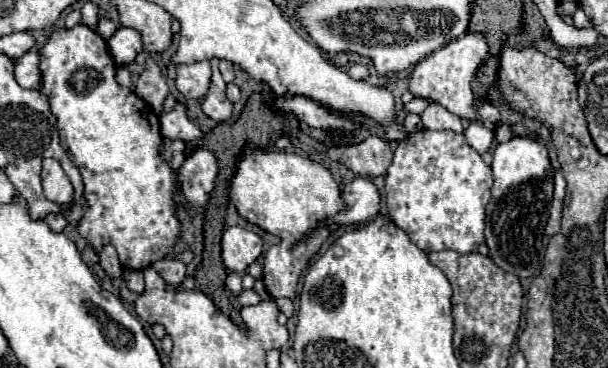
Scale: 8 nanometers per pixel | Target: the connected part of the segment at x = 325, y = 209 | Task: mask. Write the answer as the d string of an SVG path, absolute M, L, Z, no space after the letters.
M246 148L238 170L230 184L230 198L236 204L240 216L260 226L262 230L280 236L280 244L272 246L264 258L264 286L266 292L278 298L294 300L298 280L308 260L318 254L320 246L332 232L338 230L330 216L348 210L342 200L342 188L318 162L288 152L264 152L258 148Z

